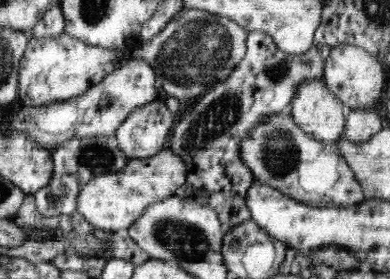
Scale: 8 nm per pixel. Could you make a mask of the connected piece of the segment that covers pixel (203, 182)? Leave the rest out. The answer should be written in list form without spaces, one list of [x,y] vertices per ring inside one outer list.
[[[250,31],[244,58],[221,83],[189,103],[187,114],[173,127],[167,149],[183,160],[187,182],[193,188],[191,197],[214,209],[225,230],[252,219],[244,199],[255,180],[242,161],[241,143],[254,128],[289,108],[299,83],[324,81],[323,63],[331,48],[327,44],[314,45],[307,53],[291,55],[281,51],[271,35]]]

